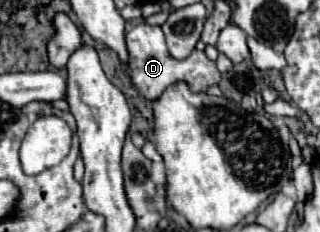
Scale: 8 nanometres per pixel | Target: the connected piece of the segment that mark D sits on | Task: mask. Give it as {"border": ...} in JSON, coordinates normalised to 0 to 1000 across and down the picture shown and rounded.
{"border":[[[434,103],[409,121],[391,155],[397,181],[397,224],[403,224],[403,267],[397,267],[397,328],[422,388],[466,440],[484,440],[516,379],[528,379],[547,353],[584,353],[597,397],[641,397],[647,379],[684,362],[691,310],[678,302],[672,267],[659,267],[641,224],[603,216],[578,259],[547,259],[516,190],[516,155],[503,112],[466,112],[466,103]]]}

